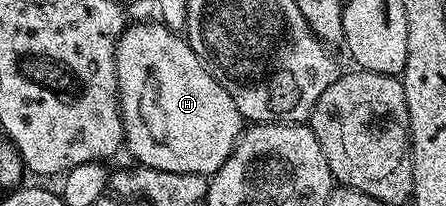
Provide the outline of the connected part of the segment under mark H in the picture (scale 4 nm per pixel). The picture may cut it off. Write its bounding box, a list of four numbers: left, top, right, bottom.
[114,22,244,177]

